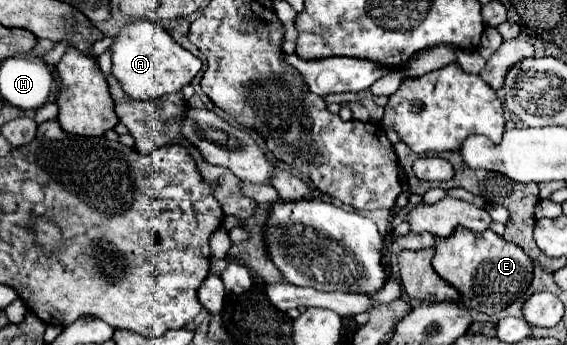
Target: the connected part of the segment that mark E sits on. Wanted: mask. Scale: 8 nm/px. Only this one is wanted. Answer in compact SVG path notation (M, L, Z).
M456 228L448 238L436 238L436 254L432 266L448 284L458 288L460 302L466 310L476 310L484 314L498 314L520 298L530 282L534 262L526 256L522 248L506 242L492 230L470 232L466 228Z

